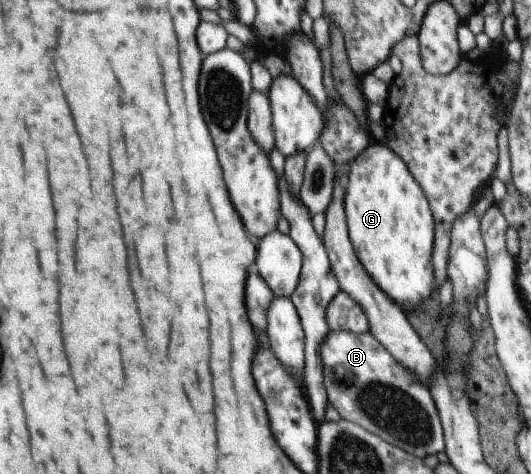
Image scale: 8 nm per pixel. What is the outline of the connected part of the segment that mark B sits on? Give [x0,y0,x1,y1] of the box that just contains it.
[321,331,445,457]

